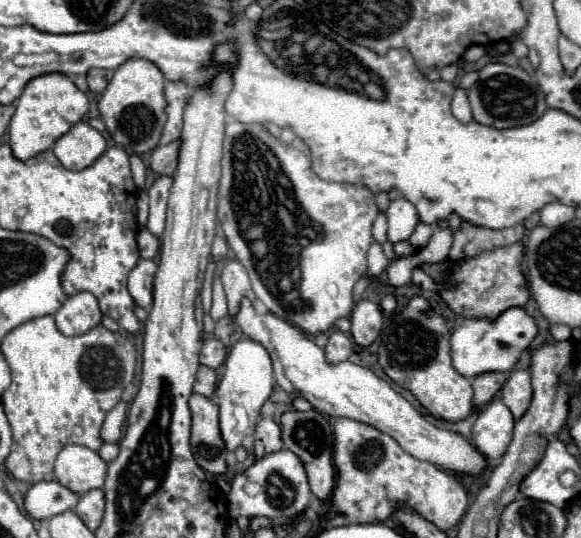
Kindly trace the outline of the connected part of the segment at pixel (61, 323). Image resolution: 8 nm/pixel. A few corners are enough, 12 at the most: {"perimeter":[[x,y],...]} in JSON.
{"perimeter":[[80,291],[54,315],[64,335],[96,327],[102,311],[92,293]]}

